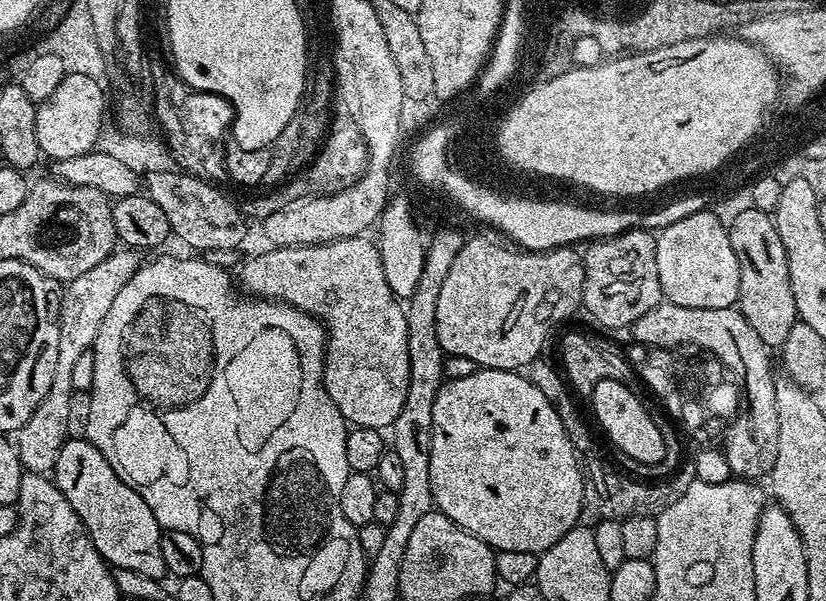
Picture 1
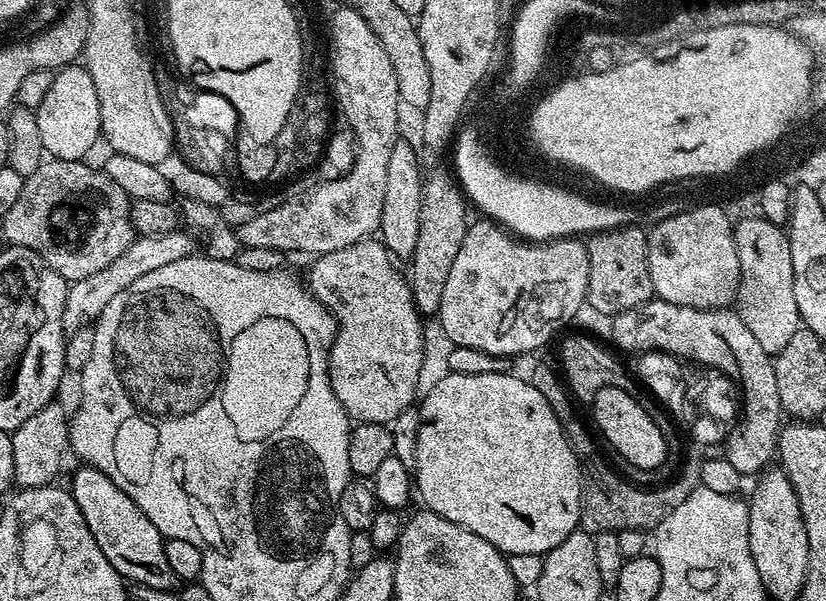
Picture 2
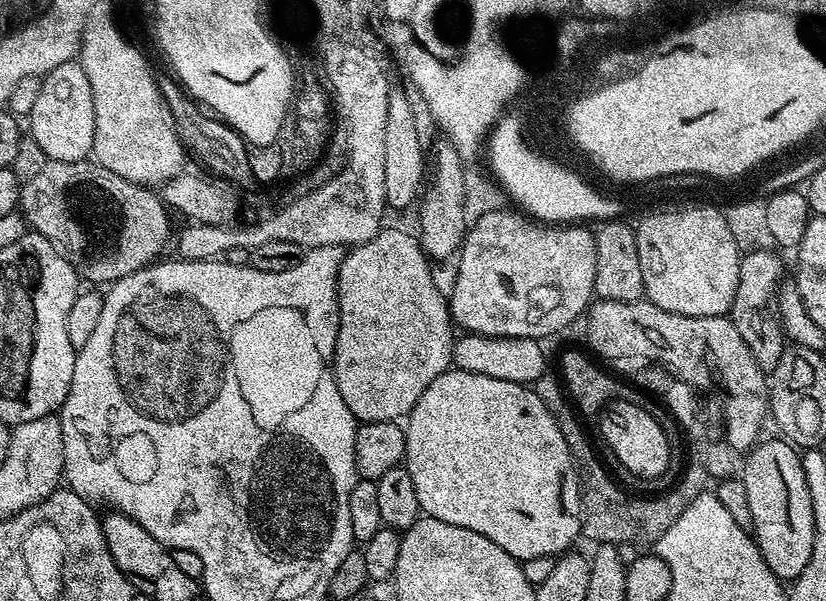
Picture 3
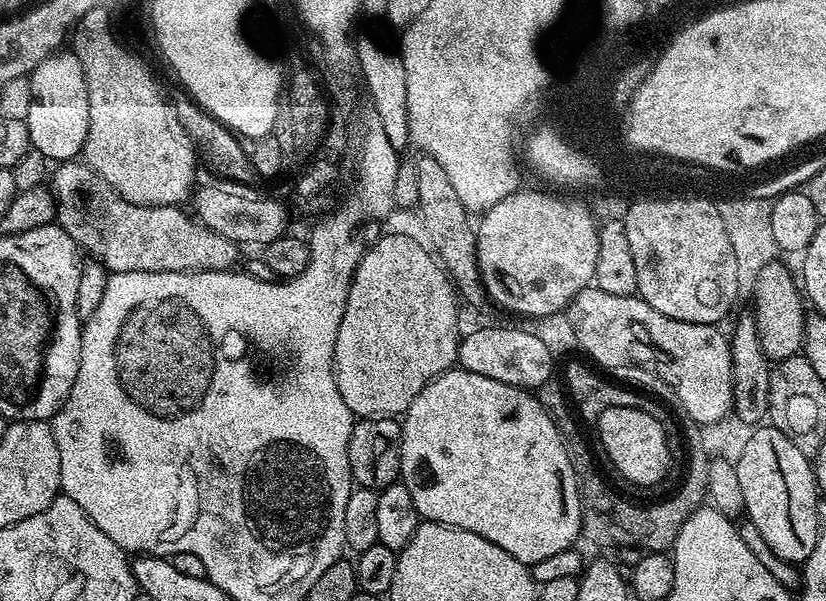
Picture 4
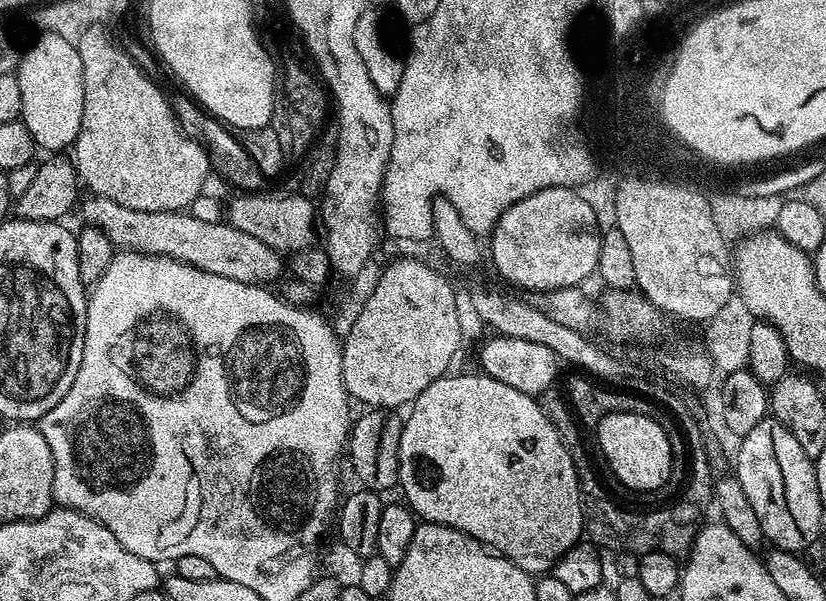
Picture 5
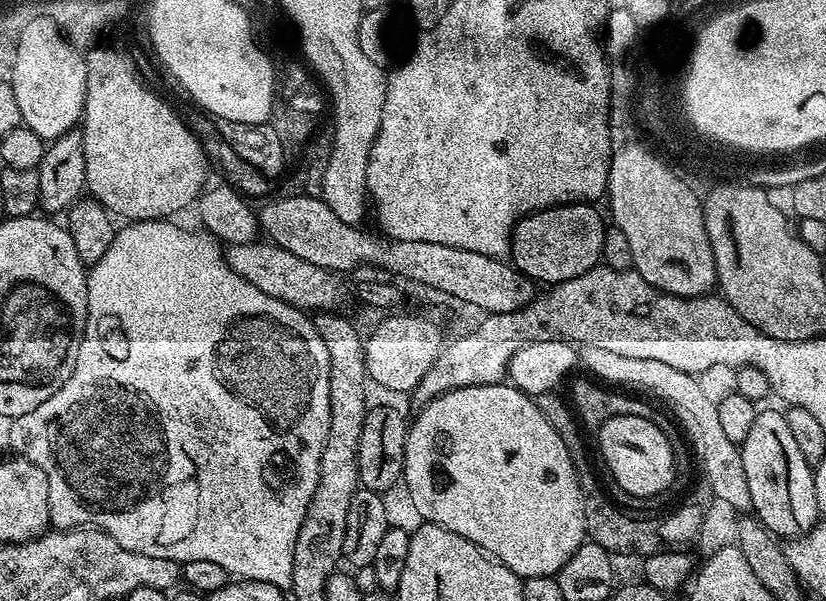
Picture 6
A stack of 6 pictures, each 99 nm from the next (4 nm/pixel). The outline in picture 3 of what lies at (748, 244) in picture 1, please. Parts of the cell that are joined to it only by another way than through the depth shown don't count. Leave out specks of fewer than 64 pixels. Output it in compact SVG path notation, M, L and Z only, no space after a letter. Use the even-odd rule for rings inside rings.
M767 246L755 247L741 255L738 290L734 290L734 302L730 313L730 319L734 322L738 334L742 334L742 342L750 346L754 362L760 364L760 369L765 374L771 373L772 368L778 366L778 358L782 358L786 347L784 328L776 314L776 291L785 279L784 264L775 254L777 255Z

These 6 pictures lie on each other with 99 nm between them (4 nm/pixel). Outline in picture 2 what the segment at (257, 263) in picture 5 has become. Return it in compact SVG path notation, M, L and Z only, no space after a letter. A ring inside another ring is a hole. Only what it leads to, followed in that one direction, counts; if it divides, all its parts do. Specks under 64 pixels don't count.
M48 158L27 176L18 203L3 216L4 236L13 248L34 250L63 280L90 278L132 245L129 207L126 190L104 170L91 168L84 160Z

